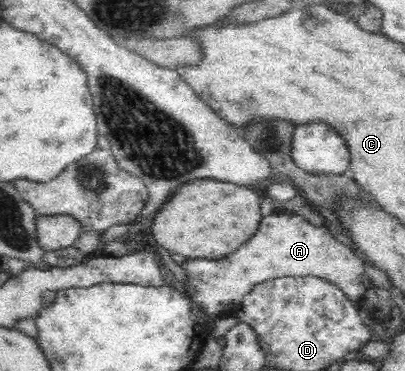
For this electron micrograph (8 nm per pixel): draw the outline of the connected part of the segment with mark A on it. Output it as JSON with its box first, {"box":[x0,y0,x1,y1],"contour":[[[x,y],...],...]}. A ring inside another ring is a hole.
{"box":[185,214,372,320],"contour":[[[295,214],[268,215],[253,237],[235,253],[219,258],[189,259],[185,269],[189,277],[187,295],[212,320],[221,313],[233,314],[257,284],[277,277],[322,277],[338,285],[354,303],[372,286],[363,270],[363,261],[347,245],[339,242],[325,225],[315,226]]]}

